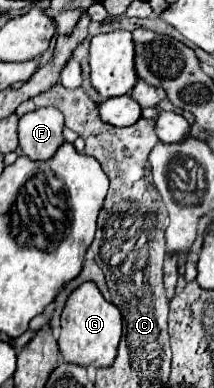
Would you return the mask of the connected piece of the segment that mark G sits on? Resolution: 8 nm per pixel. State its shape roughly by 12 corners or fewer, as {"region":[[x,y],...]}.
{"region":[[94,283],[62,311],[58,347],[74,365],[110,367],[122,315]]}

